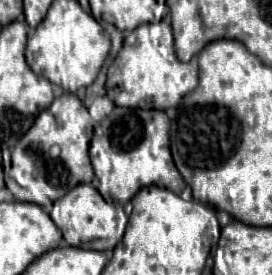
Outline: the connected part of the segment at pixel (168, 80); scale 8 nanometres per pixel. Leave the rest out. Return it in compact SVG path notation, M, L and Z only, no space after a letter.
M169 21L157 25L141 25L133 29L109 65L105 91L117 107L145 107L145 109L169 109L177 107L181 99L197 87L197 67L193 63L181 63L173 49L173 37Z

